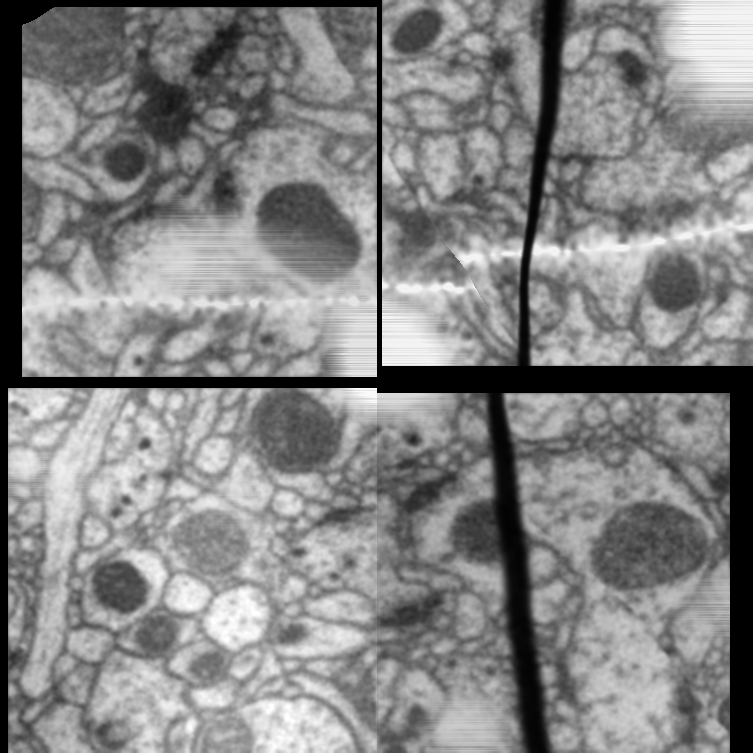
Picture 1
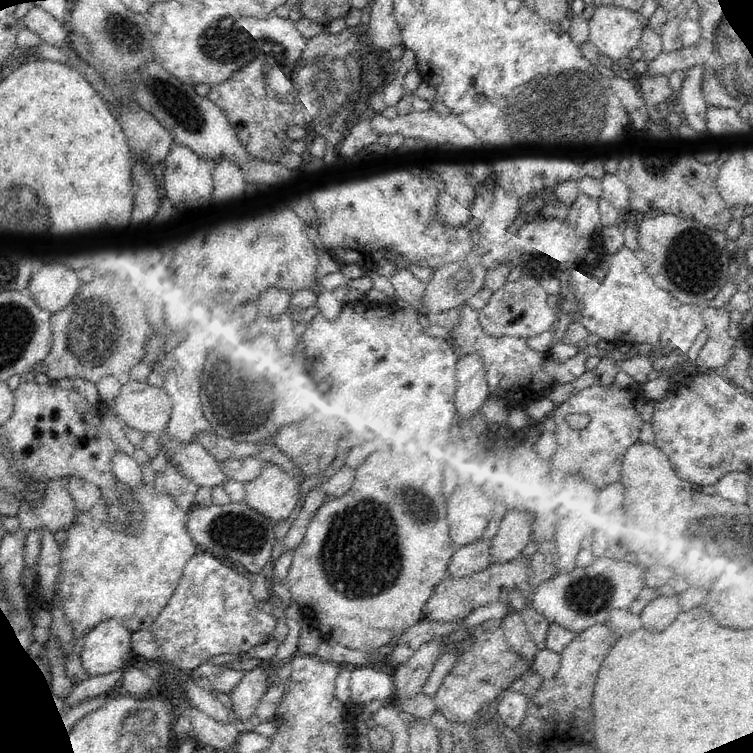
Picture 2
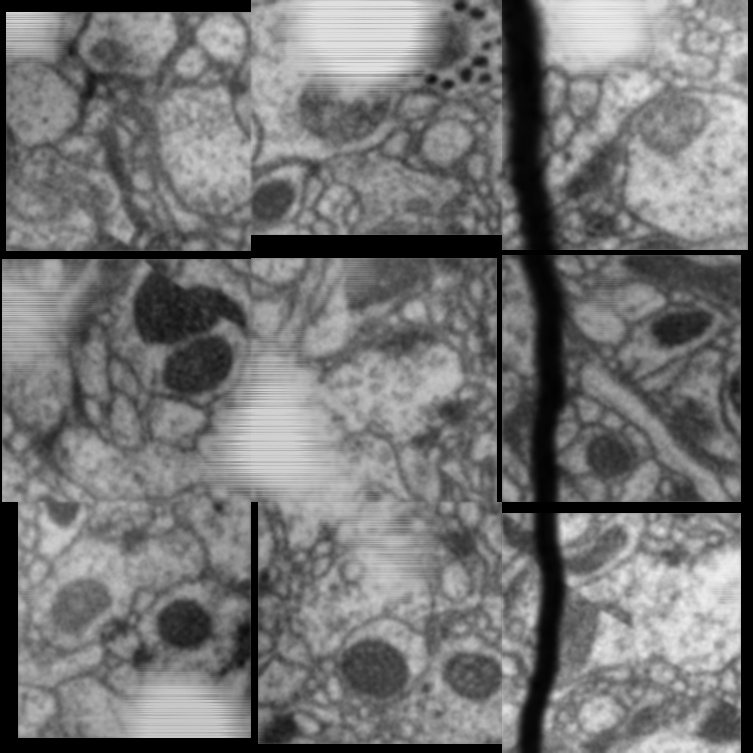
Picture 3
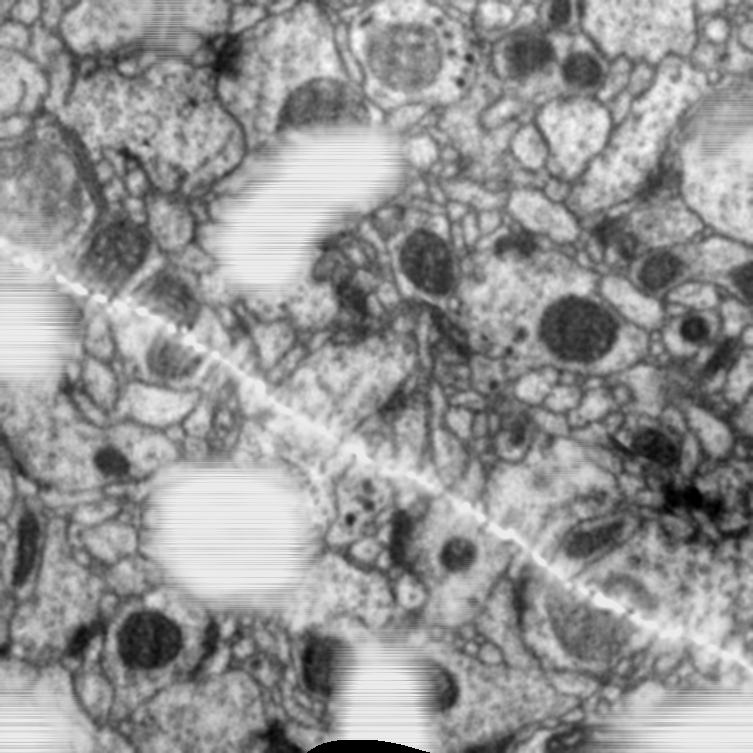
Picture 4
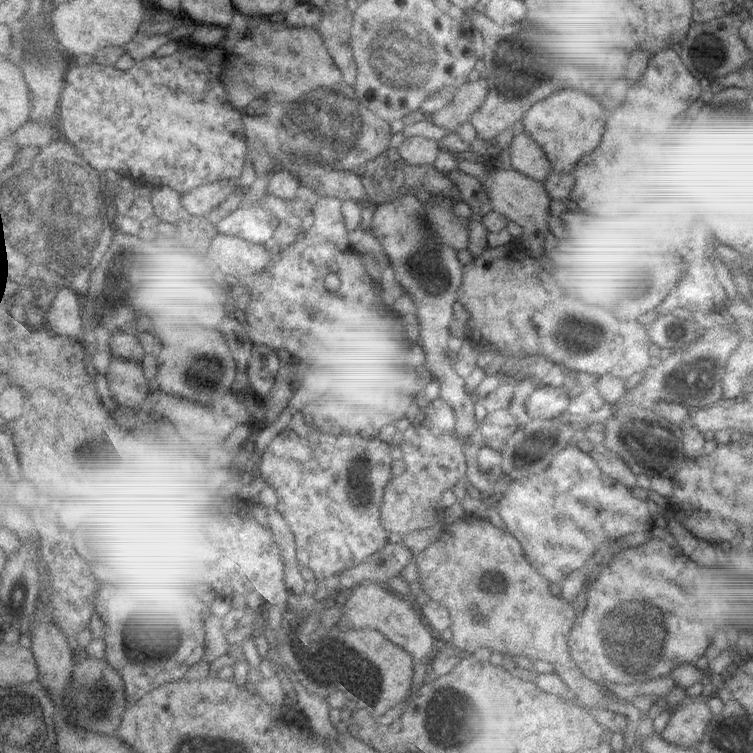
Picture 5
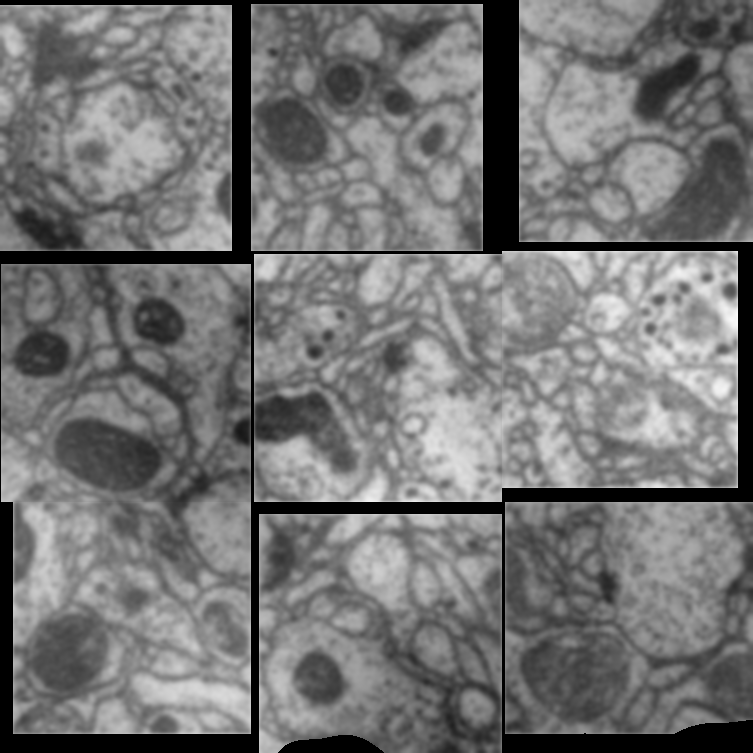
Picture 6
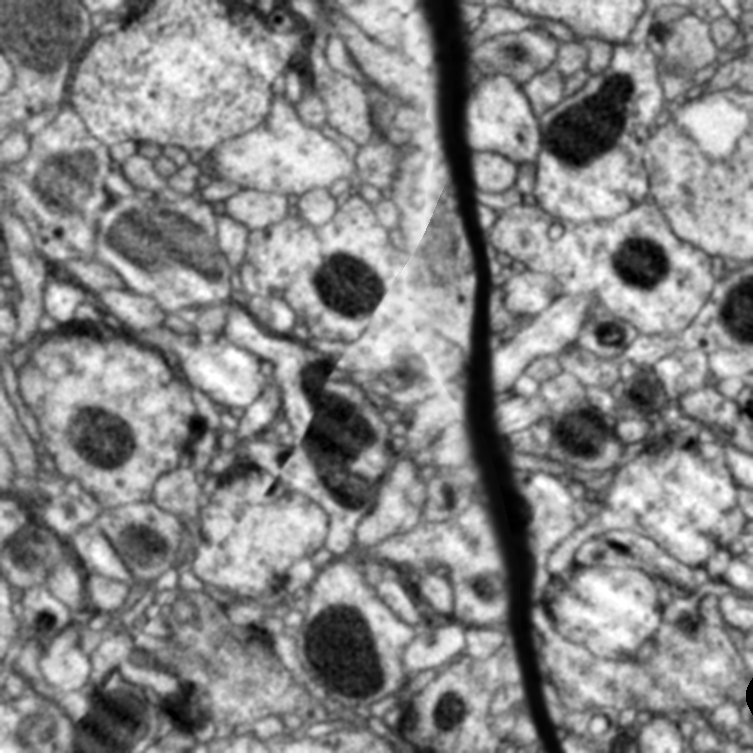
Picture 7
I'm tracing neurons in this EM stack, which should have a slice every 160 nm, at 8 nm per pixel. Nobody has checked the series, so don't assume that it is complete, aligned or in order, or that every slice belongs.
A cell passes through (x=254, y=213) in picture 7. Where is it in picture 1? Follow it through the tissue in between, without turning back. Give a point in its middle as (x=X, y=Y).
(x=293, y=326)

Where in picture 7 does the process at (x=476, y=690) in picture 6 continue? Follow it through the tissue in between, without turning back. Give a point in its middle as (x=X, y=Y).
(x=60, y=298)

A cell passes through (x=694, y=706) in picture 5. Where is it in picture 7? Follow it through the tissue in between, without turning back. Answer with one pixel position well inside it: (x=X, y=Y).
(x=659, y=745)

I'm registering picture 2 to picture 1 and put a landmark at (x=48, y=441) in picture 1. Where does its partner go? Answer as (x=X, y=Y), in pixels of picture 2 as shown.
(x=25, y=518)

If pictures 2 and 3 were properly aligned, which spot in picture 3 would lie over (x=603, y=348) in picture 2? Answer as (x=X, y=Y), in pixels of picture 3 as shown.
(x=310, y=573)

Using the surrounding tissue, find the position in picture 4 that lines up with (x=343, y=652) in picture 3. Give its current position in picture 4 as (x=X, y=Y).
(x=311, y=661)

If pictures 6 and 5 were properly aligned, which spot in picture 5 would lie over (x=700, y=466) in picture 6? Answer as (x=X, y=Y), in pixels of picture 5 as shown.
(x=258, y=61)

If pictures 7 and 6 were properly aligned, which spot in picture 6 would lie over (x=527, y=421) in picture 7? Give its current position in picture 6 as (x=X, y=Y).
(x=323, y=185)

